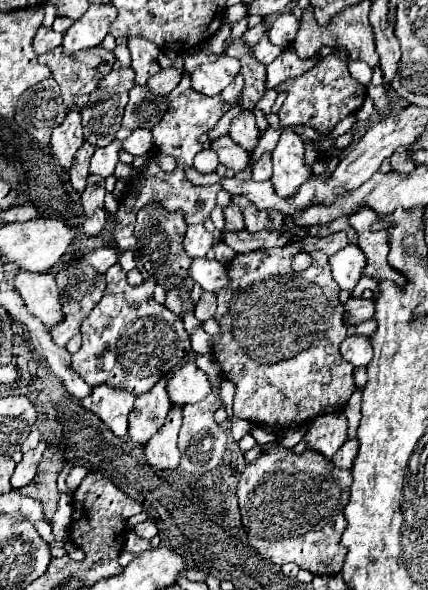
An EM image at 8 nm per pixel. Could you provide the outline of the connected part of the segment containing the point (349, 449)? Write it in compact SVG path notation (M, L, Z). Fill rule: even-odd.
M357 438L345 440L345 444L337 450L337 456L333 456L333 464L339 468L351 468L357 452L359 452L359 440Z

